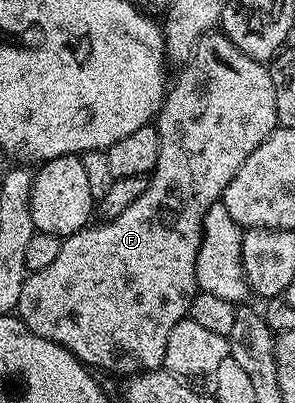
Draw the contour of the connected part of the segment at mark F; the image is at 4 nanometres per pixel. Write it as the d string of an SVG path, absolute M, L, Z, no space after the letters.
M212 32L201 36L191 53L191 59L182 67L179 79L174 79L173 85L168 89L166 98L163 99L163 106L157 115L157 129L161 136L161 152L157 152L157 164L147 178L147 187L121 216L100 221L100 226L96 224L88 225L79 230L76 234L70 234L63 239L61 252L57 252L57 257L50 264L40 270L30 271L21 288L21 300L17 307L17 317L20 318L34 334L41 336L45 340L53 340L59 346L66 348L70 354L74 354L84 366L99 370L112 370L115 374L130 376L139 374L143 370L158 370L165 360L165 344L169 344L169 332L173 332L173 324L177 324L182 318L188 317L191 312L191 302L197 293L197 283L195 281L195 265L199 249L203 243L203 221L209 212L209 208L214 202L222 199L225 188L233 176L249 160L249 152L261 144L261 140L268 138L279 126L277 116L277 96L275 95L275 85L271 79L270 69L260 59L251 58L233 40L229 40L222 32Z

